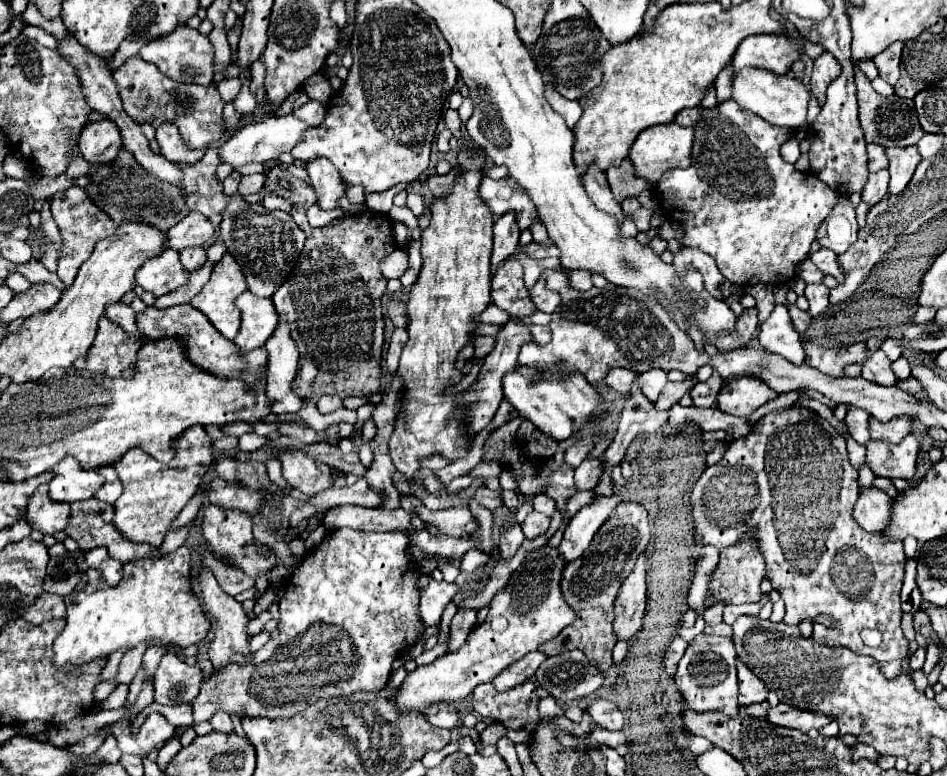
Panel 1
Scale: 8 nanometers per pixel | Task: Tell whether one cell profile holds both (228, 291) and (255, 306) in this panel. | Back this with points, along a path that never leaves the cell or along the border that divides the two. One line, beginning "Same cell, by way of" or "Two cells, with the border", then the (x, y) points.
Two cells, with the border (233, 340), (238, 334), (241, 325), (241, 313), (234, 301), (238, 295), (248, 290)

